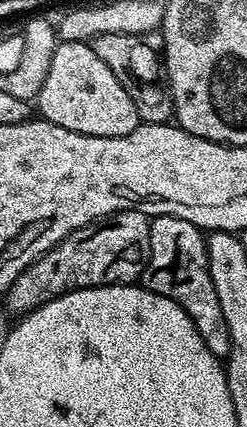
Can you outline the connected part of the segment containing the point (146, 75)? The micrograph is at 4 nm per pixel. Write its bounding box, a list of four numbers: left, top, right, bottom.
[90,33,175,125]

